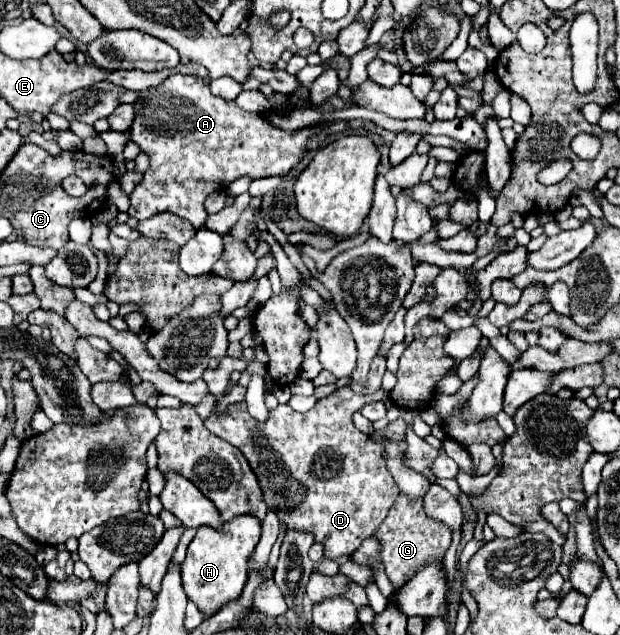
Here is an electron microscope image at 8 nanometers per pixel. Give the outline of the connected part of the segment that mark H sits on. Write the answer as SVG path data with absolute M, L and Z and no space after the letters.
M239 516L223 524L223 530L199 528L187 548L187 558L181 566L183 590L191 602L197 604L199 612L209 618L223 604L237 600L247 582L247 560L253 554L261 536L261 524L253 516Z

